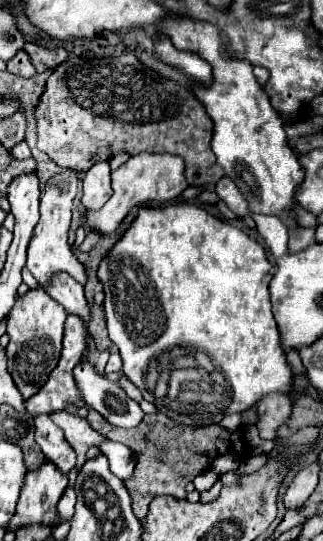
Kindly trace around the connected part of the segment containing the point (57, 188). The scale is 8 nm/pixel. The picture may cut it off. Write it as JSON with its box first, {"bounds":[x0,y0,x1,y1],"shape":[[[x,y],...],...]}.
{"bounds":[27,169,87,285],"shape":[[[65,169],[47,181],[45,193],[41,195],[41,219],[37,223],[37,229],[35,229],[33,239],[29,243],[29,249],[27,249],[27,269],[41,285],[49,285],[59,273],[71,275],[81,285],[87,283],[85,265],[75,257],[75,253],[67,241],[73,201],[77,195],[77,183],[79,183],[77,175],[69,169]]]}

